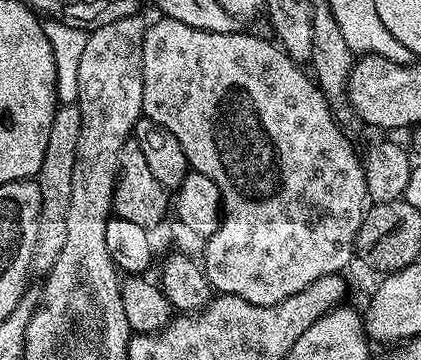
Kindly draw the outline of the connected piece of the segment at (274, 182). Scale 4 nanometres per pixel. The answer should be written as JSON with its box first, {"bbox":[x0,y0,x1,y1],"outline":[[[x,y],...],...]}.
{"bbox":[143,16,369,306],"outline":[[[162,16],[156,19],[152,26],[150,23],[143,31],[143,112],[156,126],[169,128],[169,132],[177,136],[177,141],[181,143],[181,148],[187,157],[188,167],[196,174],[209,176],[209,180],[213,180],[213,184],[217,184],[221,192],[223,213],[219,219],[219,227],[217,232],[213,232],[210,238],[206,239],[201,257],[202,270],[207,275],[212,291],[229,296],[241,296],[241,300],[249,304],[272,306],[309,288],[309,284],[313,284],[313,280],[321,280],[321,276],[343,274],[351,258],[353,262],[356,257],[357,232],[363,223],[369,199],[360,151],[358,154],[351,147],[350,140],[343,135],[346,134],[344,127],[335,121],[331,105],[327,103],[327,98],[319,89],[318,82],[274,41],[266,42],[255,34],[242,34],[242,32],[222,34],[189,28],[189,24],[181,24],[181,20]]]}

